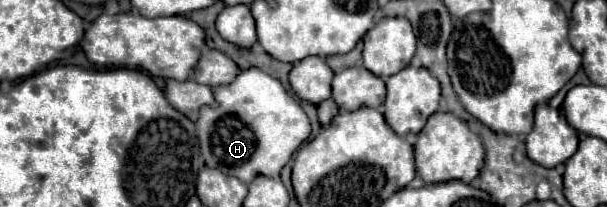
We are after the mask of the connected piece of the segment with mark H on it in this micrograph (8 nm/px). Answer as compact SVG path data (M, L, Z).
M257 67L241 71L229 85L213 89L215 107L201 107L197 119L197 137L207 167L251 183L257 175L277 177L297 147L309 139L311 125L293 95L285 91L279 79Z

